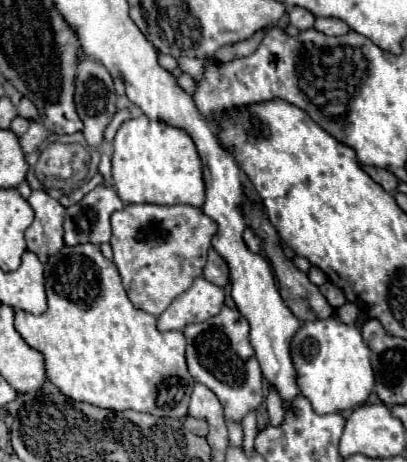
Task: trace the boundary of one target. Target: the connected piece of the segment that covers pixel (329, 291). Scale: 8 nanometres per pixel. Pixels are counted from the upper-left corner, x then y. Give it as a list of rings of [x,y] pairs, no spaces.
[[[331,281],[323,283],[319,289],[323,291],[323,295],[327,297],[327,301],[329,301],[335,309],[337,309],[339,305],[343,305],[343,303],[345,303],[345,295],[343,295],[343,291],[339,291],[339,287],[335,287]]]

